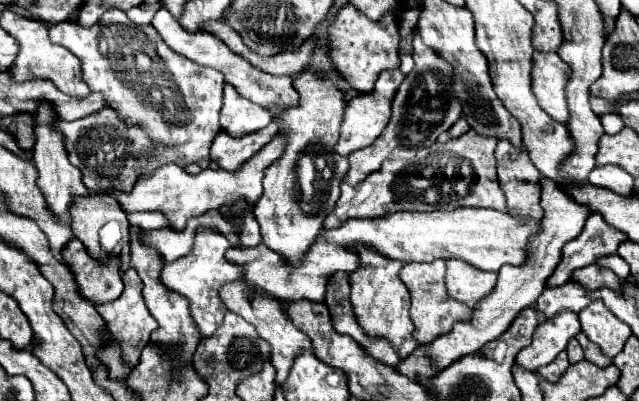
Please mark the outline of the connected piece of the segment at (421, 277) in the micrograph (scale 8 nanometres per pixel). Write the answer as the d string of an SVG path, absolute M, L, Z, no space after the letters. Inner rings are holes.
M434 259L430 263L406 263L400 269L400 279L408 287L412 295L412 305L410 305L410 317L414 321L414 339L418 343L432 343L436 337L444 335L450 331L450 327L456 321L470 319L470 309L454 299L448 297L446 285L444 285L444 273L446 265L444 259Z

